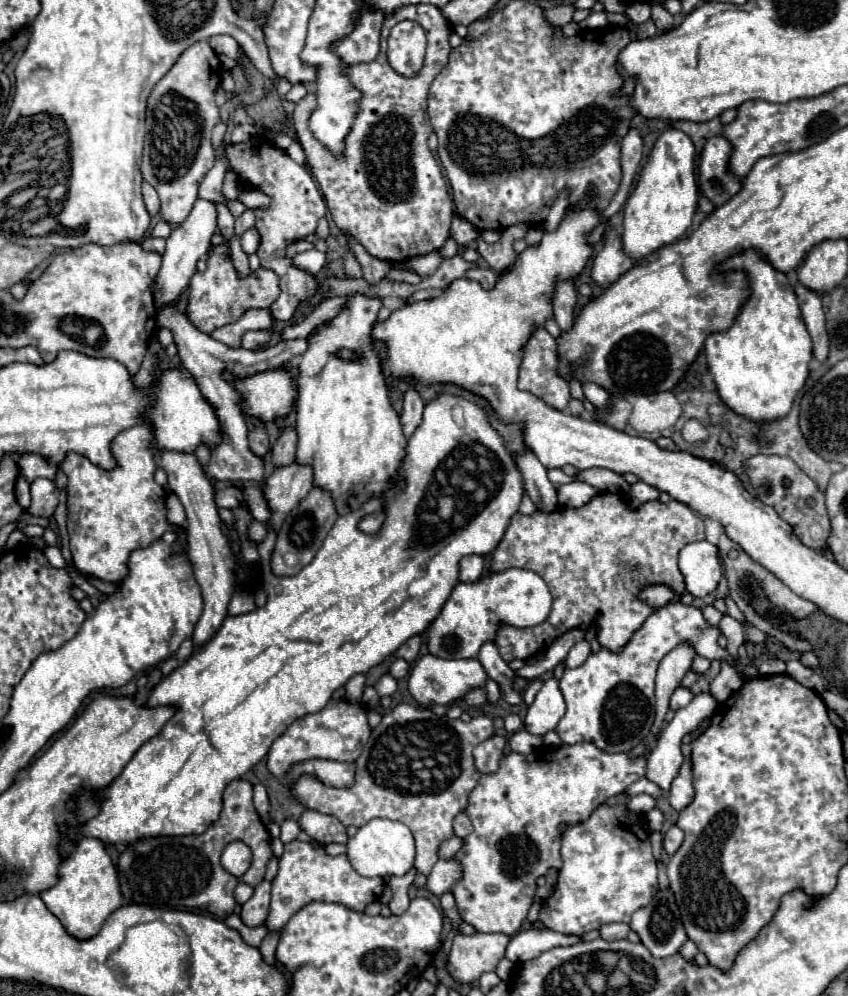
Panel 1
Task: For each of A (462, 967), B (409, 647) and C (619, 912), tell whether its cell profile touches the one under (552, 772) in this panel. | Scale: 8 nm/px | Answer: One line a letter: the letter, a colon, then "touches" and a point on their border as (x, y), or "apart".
A: touches (494, 932)
B: apart
C: touches (570, 826)

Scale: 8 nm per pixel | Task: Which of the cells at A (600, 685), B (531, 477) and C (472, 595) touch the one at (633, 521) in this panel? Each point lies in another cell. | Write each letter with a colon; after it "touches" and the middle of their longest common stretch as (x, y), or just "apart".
A: touches (631, 637)
B: touches (547, 511)
C: touches (546, 585)

